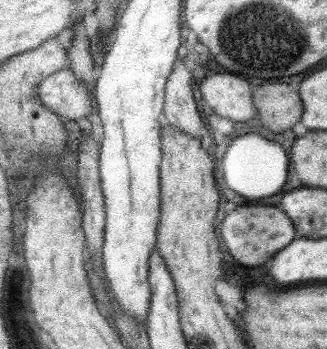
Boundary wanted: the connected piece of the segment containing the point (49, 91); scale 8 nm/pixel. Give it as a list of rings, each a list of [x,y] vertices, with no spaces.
[[[67,67],[44,77],[35,89],[35,99],[47,110],[71,121],[87,118],[96,110],[85,84]]]

